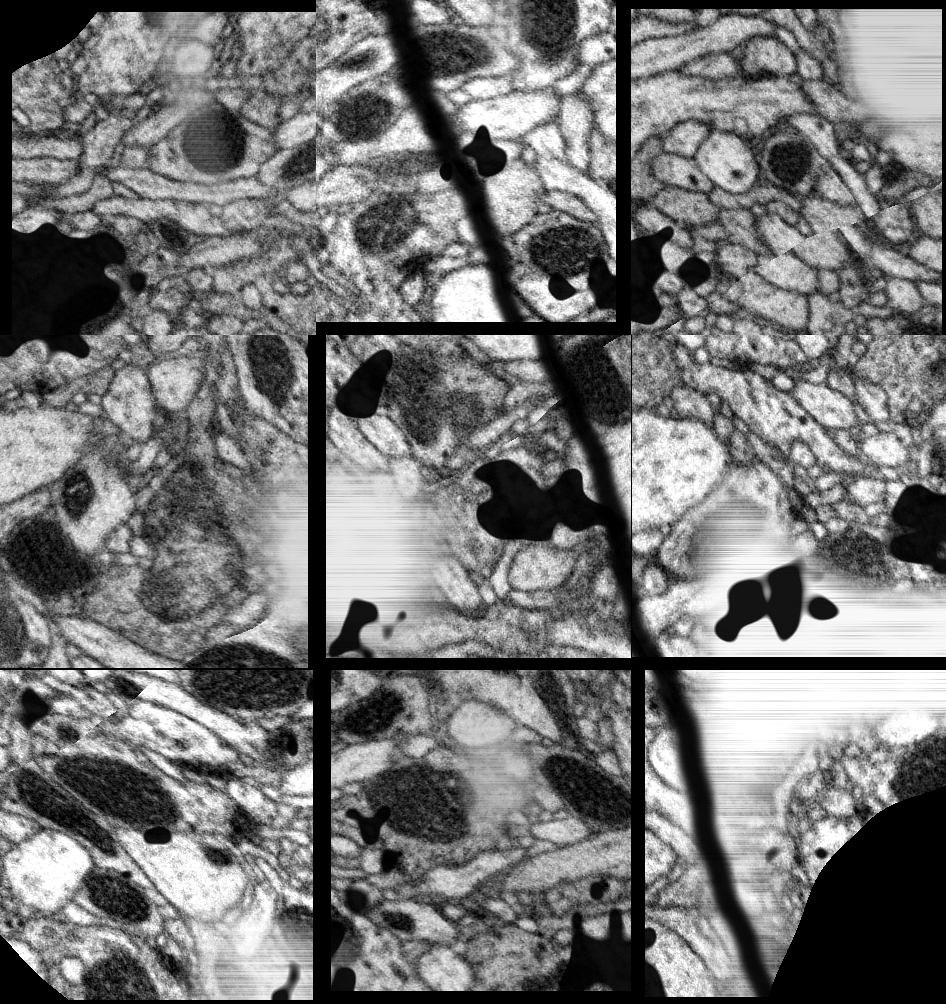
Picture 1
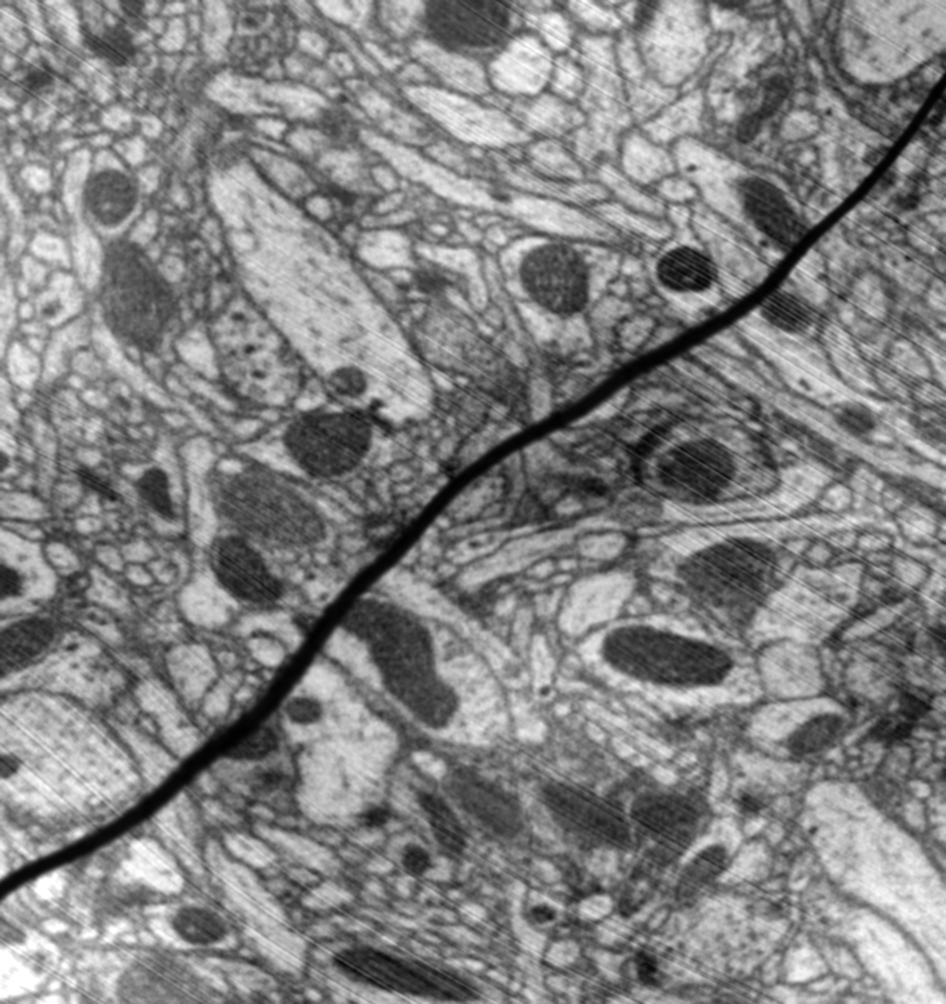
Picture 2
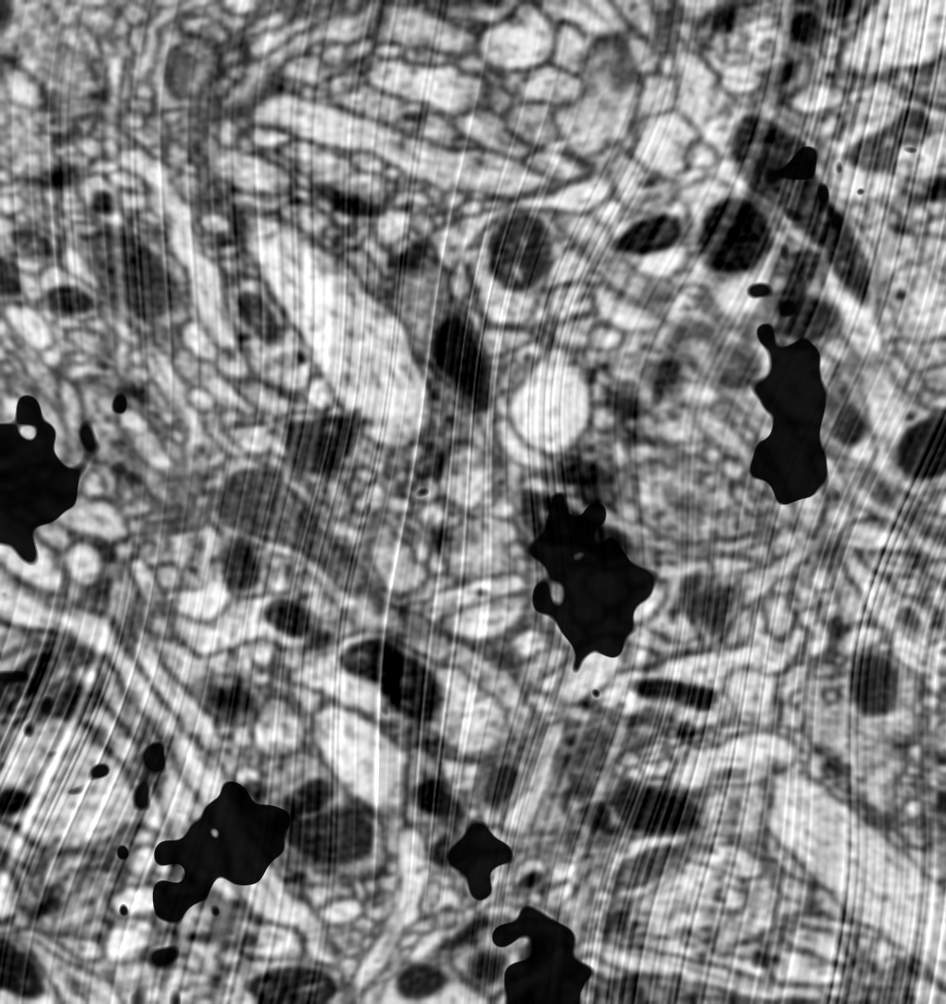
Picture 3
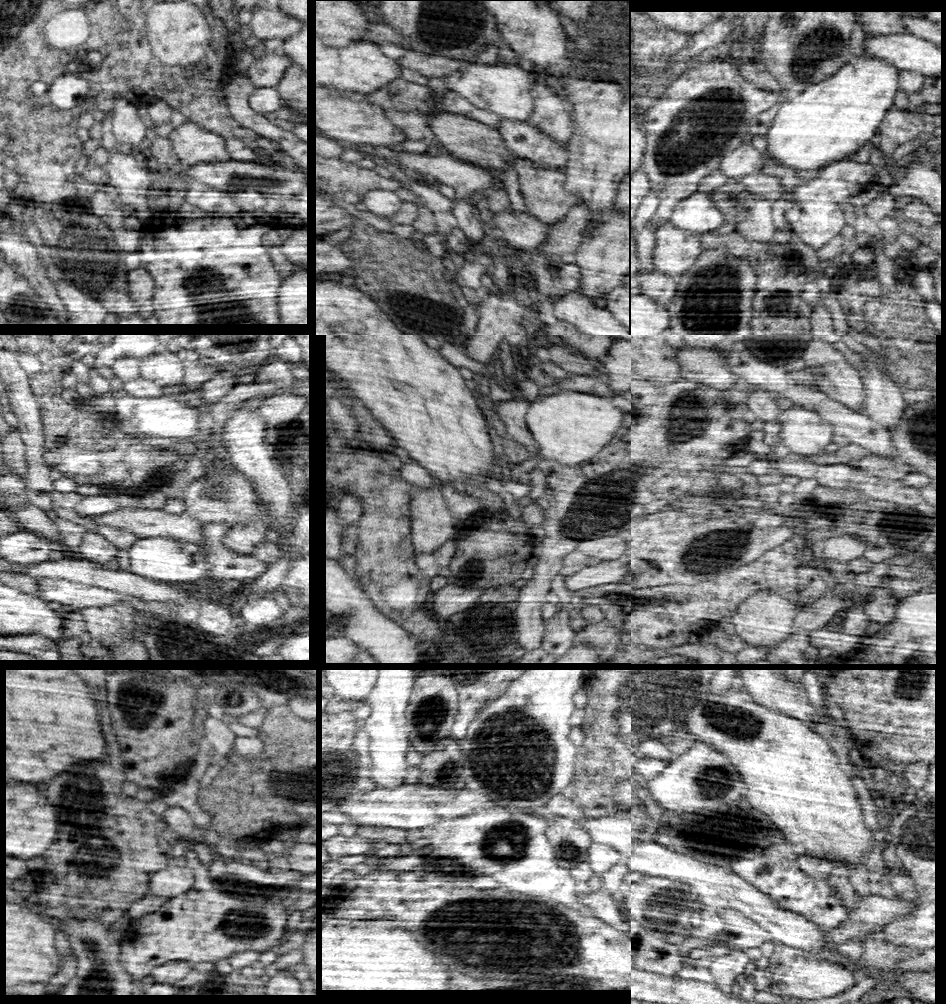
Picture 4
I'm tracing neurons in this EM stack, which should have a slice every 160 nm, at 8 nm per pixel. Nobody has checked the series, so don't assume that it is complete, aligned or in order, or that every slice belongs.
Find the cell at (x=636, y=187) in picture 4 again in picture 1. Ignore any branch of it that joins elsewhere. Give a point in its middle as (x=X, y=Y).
(x=609, y=209)

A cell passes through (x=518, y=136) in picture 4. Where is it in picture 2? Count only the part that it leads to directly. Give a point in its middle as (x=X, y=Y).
(x=550, y=117)

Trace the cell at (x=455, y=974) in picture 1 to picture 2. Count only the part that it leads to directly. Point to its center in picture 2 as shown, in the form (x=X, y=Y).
(x=50, y=882)

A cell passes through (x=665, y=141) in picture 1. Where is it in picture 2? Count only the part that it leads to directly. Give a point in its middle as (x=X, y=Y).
(x=568, y=82)

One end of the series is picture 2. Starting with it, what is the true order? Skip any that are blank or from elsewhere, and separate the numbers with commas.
2, 3, 1, 4

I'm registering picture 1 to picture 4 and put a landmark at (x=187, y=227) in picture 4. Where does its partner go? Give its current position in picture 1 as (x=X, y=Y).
(x=795, y=482)

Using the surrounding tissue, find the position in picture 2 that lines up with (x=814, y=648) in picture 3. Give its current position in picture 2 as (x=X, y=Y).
(x=864, y=613)

